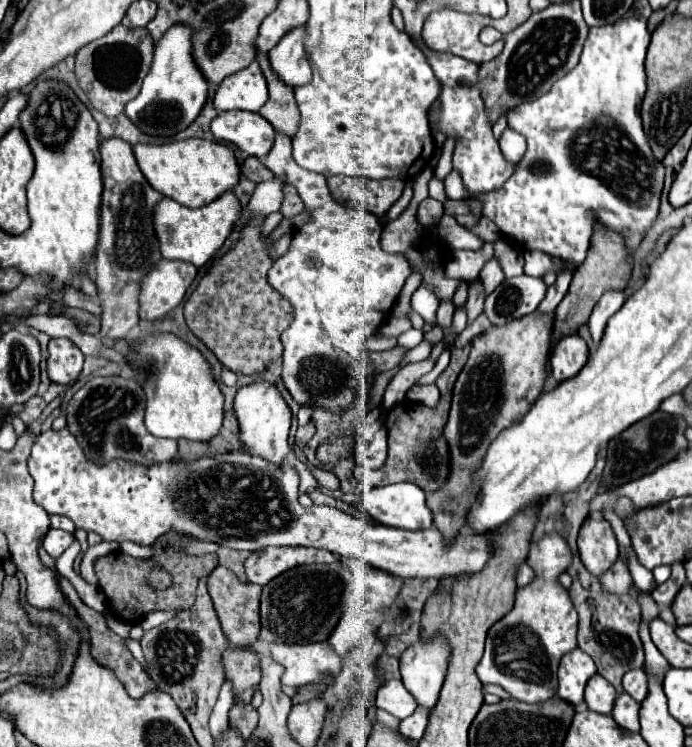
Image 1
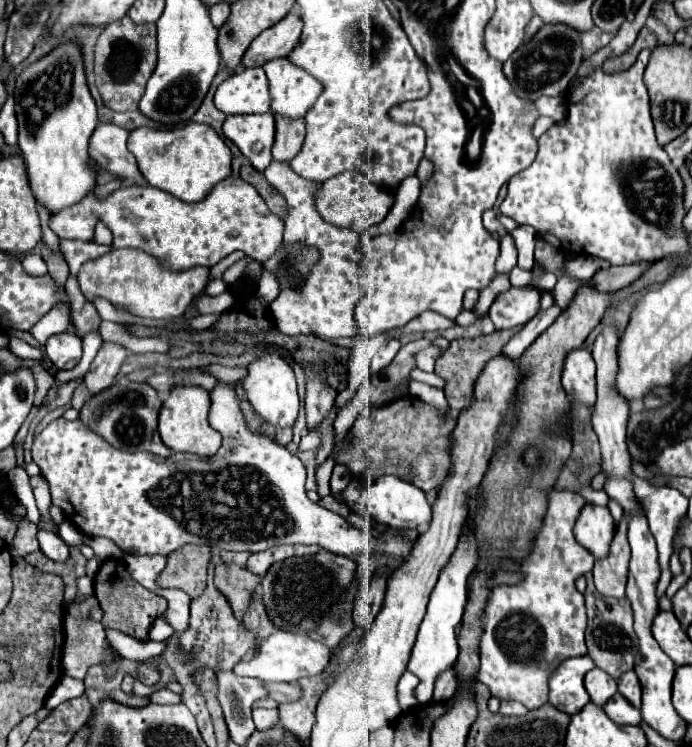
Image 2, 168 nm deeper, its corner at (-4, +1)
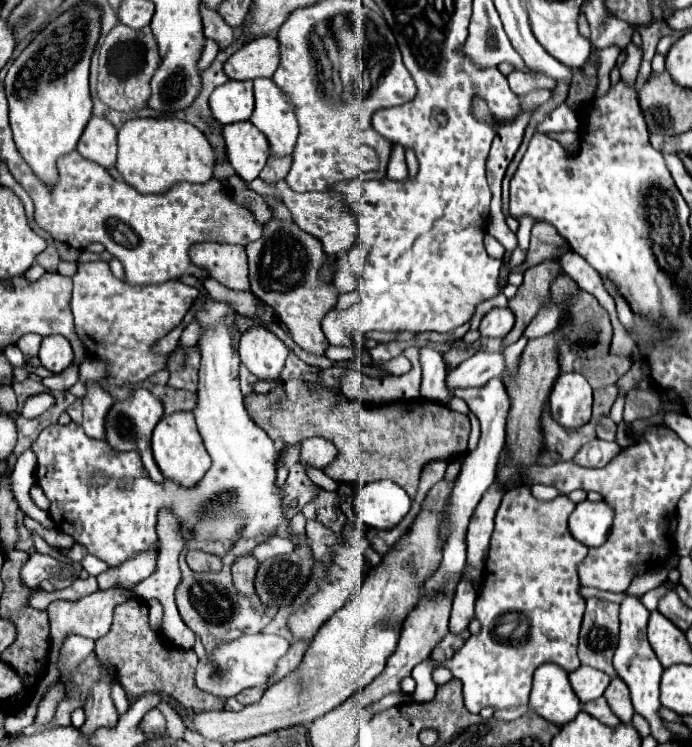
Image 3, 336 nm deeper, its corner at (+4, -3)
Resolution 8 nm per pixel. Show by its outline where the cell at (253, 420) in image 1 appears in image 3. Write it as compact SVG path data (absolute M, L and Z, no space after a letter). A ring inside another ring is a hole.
M256 326L242 334L240 340L240 362L258 378L272 384L268 392L278 402L286 398L282 370L288 356L288 346L270 330Z

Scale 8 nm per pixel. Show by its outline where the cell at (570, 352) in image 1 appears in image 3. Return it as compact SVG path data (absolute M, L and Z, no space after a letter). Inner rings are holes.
M578 372L560 374L552 394L550 412L566 428L578 428L590 420L592 414L592 388Z

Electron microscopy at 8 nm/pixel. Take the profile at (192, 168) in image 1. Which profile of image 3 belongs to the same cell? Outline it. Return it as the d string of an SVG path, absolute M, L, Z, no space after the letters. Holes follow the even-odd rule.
M134 118L118 130L118 172L142 194L164 194L176 182L204 184L212 178L216 156L206 136L182 120Z

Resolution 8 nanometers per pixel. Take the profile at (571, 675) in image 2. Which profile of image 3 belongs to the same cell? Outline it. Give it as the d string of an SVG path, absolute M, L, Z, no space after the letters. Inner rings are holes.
M542 664L534 672L530 708L558 726L576 718L580 712L580 700L574 694L568 682L568 672L562 666Z

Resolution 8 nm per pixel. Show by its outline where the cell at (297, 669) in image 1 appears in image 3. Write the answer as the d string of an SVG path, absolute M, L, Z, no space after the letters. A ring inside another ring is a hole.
M254 634L254 636L240 636L238 640L232 640L220 648L216 648L212 654L208 654L208 664L198 664L196 672L196 684L200 690L206 690L210 694L218 694L222 698L236 696L244 688L252 686L264 686L268 684L270 676L276 672L278 660L288 652L290 642L276 634Z

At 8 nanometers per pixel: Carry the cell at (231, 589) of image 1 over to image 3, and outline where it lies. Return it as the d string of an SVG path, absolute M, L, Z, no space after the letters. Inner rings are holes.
M190 550L186 556L186 562L194 572L220 572L222 570L222 560L218 556L198 552L198 550Z

